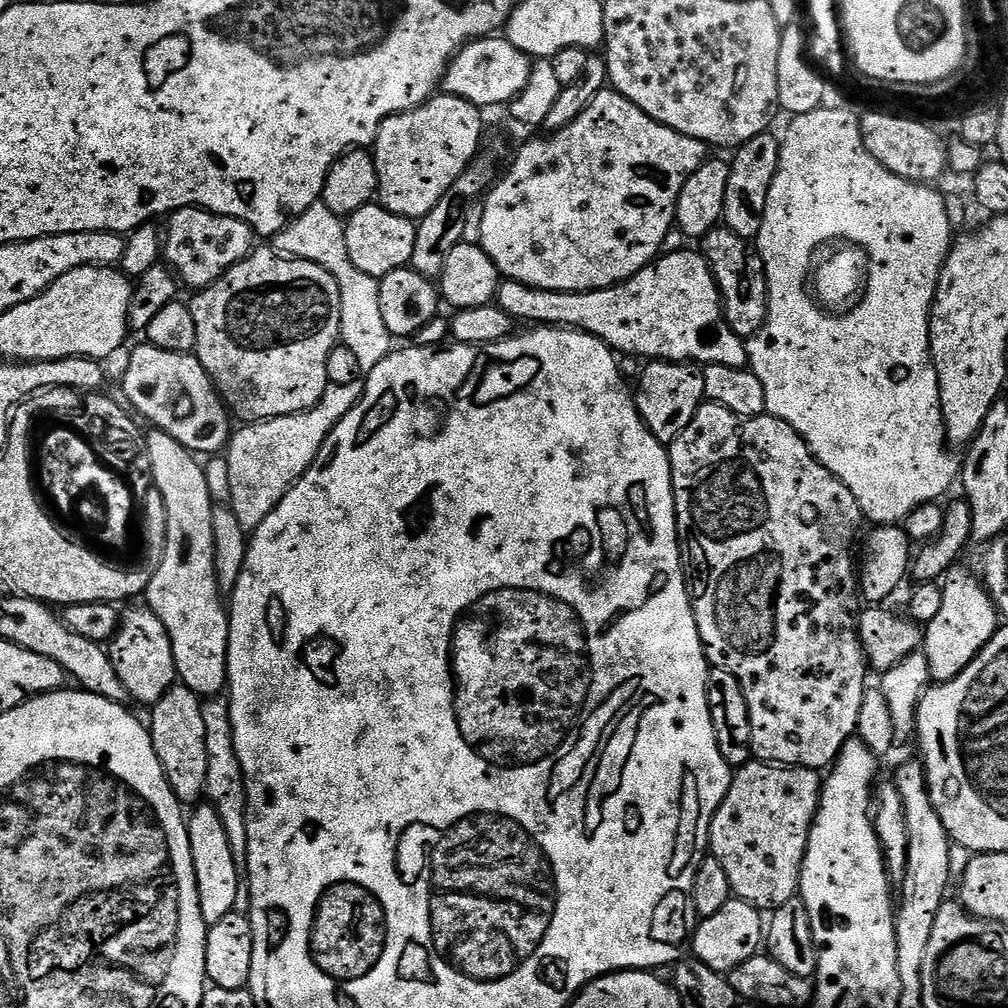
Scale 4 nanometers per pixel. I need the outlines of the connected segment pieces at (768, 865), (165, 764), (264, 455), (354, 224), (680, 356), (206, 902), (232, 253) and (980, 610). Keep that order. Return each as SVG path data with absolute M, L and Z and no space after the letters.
M763 762L745 764L735 769L726 798L714 814L706 837L711 856L722 862L726 878L730 878L732 895L761 910L775 910L797 899L800 890L800 871L804 865L806 846L812 823L820 805L822 780L813 769L777 766Z
M179 682L154 705L151 705L152 745L154 754L158 754L158 762L162 762L162 770L180 799L181 805L196 806L205 799L206 774L208 759L206 758L206 721L202 719L202 700L188 687Z
M363 383L350 386L338 386L329 384L328 389L322 394L322 398L313 408L305 412L295 412L289 416L279 416L273 420L257 420L245 423L240 429L231 433L226 445L226 457L229 464L230 476L230 507L234 518L238 518L242 530L249 534L256 531L258 526L277 508L282 498L297 484L306 474L306 470L312 467L320 447L328 440L328 435L334 430L334 426L360 401L364 393Z
M373 202L362 206L362 210L347 217L344 229L350 262L354 262L354 266L358 266L362 274L379 278L411 265L417 225L404 216L386 210L383 204Z
M685 250L683 252L669 252L667 254L661 255L659 259L651 264L647 264L641 272L638 274L634 274L629 280L623 280L620 284L615 284L614 286L610 286L609 288L599 288L598 290L594 290L593 292L559 292L558 290L542 290L541 288L531 288L530 286L526 286L522 282L518 282L517 280L509 280L507 278L501 279L500 281L500 289L496 291L496 299L494 301L496 307L500 308L506 314L510 314L510 318L514 322L520 322L520 320L532 320L528 322L535 322L540 326L555 326L558 328L575 328L578 332L588 332L591 336L597 336L600 340L604 341L605 344L608 345L609 348L615 350L617 353L623 354L625 356L637 356L639 358L643 358L645 361L651 362L654 360L674 360L677 362L691 362L697 366L707 366L709 364L721 364L722 366L734 366L735 368L748 368L748 346L745 341L741 340L738 334L734 334L734 330L730 330L730 326L726 322L726 318L724 317L724 306L720 303L720 291L718 290L718 286L716 285L716 280L712 276L712 271L710 270L710 266L706 261L704 261L703 255L699 251L691 252L691 250Z
M204 802L193 807L186 823L190 838L190 854L194 862L198 902L204 923L210 926L214 922L222 922L226 914L234 912L234 901L242 877L238 874L238 866L234 866L234 853L230 850L230 838L226 838L226 826L222 826L222 818L218 818L211 804Z
M179 208L167 217L168 229L162 232L162 260L176 273L176 279L191 290L209 288L218 278L222 278L238 262L242 262L254 251L254 233L244 220L230 218L226 214L208 212L205 208Z
M953 566L942 577L942 606L923 629L922 655L928 660L936 684L945 684L970 666L970 662L994 638L1002 617L981 577L968 568Z

